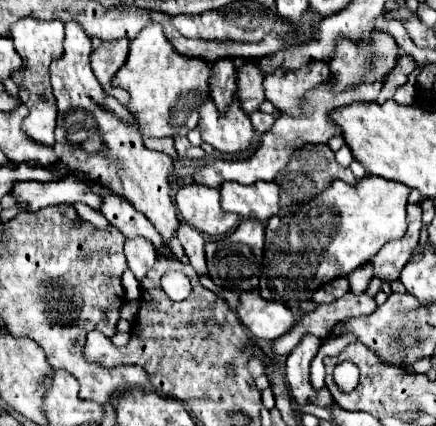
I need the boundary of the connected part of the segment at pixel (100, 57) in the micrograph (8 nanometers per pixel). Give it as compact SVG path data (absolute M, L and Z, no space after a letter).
M114 40L114 42L102 42L90 54L90 64L92 64L94 74L98 76L98 82L104 86L104 90L108 94L112 94L114 98L118 98L118 102L122 102L122 104L128 102L126 92L116 90L116 88L110 88L110 86L112 86L114 72L118 72L118 68L126 60L126 54L128 54L126 48L128 48L128 42L126 40Z

